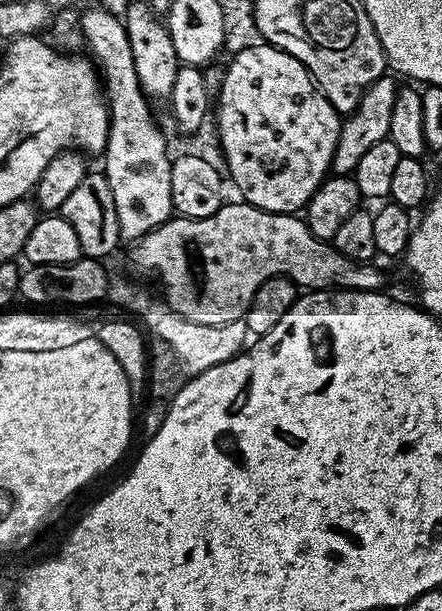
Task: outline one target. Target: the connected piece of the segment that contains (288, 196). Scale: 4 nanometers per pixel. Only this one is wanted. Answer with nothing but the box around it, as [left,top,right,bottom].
[215,43,342,214]

